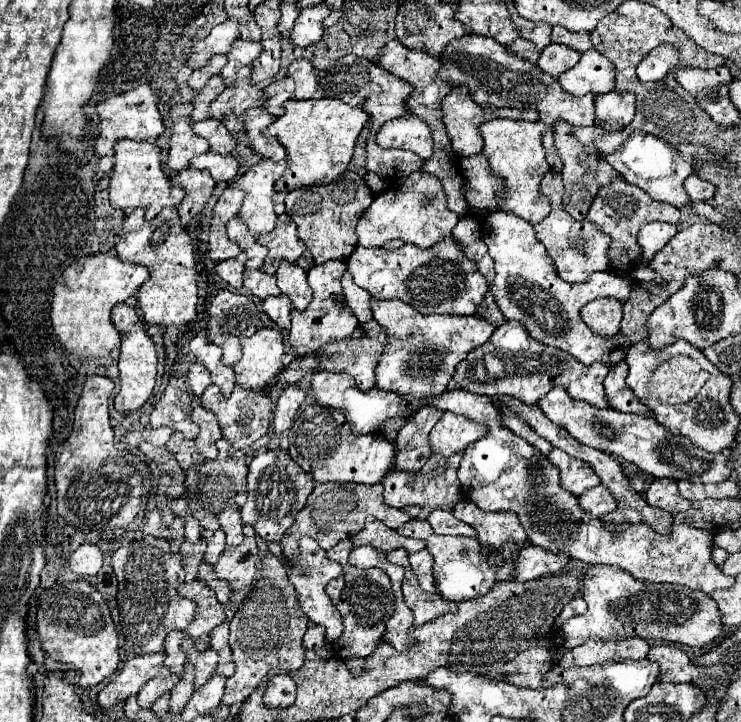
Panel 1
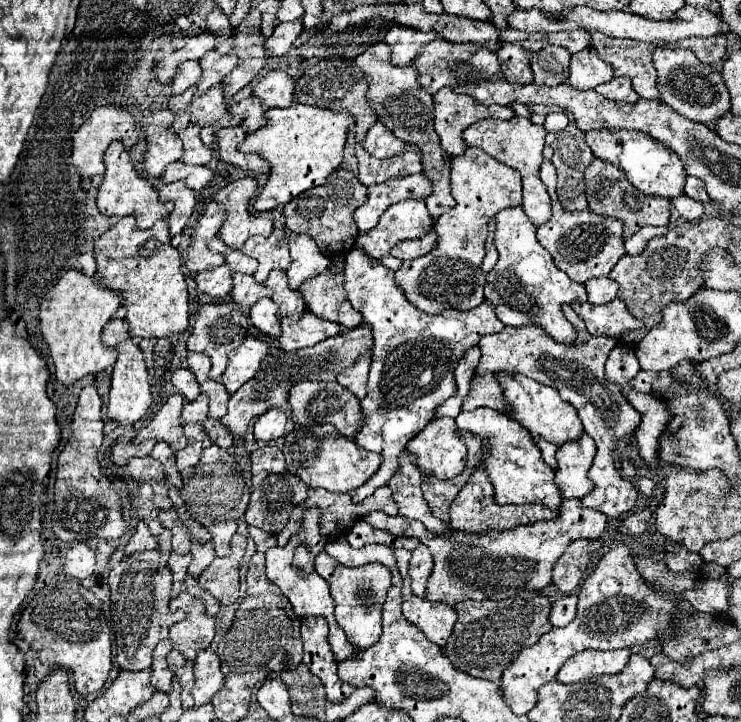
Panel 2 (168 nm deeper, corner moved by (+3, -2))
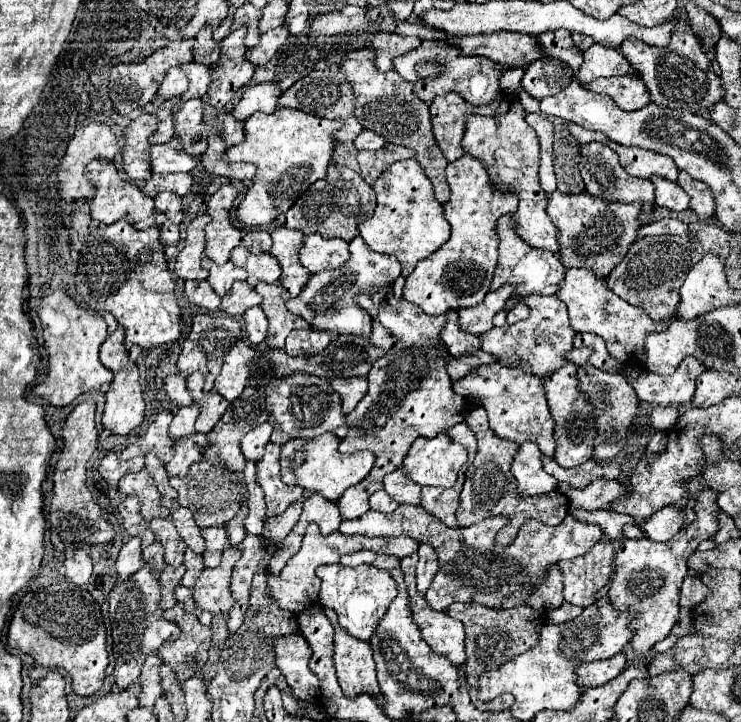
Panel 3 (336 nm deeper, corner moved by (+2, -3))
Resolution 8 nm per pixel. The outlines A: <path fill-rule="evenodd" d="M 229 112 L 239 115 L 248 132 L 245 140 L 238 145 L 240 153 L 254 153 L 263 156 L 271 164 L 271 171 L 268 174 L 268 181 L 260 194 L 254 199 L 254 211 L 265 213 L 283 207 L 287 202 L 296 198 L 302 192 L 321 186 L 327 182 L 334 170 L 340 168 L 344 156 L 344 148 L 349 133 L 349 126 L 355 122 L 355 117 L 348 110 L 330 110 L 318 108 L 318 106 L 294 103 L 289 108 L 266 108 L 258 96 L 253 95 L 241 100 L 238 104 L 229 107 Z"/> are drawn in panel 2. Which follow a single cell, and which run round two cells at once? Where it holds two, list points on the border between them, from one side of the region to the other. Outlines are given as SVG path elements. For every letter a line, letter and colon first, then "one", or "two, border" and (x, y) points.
A: two, border (267, 108), (264, 114), (267, 122), (248, 133)

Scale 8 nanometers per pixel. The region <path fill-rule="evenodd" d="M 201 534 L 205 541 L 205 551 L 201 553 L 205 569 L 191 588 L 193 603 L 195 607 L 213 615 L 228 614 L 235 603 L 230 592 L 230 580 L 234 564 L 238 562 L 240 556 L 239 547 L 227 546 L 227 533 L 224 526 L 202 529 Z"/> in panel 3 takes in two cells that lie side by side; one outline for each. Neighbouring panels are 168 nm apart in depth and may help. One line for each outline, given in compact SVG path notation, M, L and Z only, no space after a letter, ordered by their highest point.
M224 526L201 530L205 541L205 551L201 553L204 568L218 567L223 549L227 546L227 533Z
M225 546L218 567L203 569L191 588L195 607L213 615L228 614L235 603L230 592L230 580L239 556L239 547Z

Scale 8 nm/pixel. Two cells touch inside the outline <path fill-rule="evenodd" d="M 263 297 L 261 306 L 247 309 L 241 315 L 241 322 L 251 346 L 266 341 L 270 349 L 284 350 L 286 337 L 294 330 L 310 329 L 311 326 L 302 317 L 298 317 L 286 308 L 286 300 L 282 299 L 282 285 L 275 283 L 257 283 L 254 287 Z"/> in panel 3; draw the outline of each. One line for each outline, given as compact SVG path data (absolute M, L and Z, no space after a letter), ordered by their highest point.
M257 283L254 287L263 297L261 309L267 317L266 345L270 349L284 350L286 337L294 330L310 329L311 326L302 317L298 317L286 308L286 300L282 299L282 285L275 283Z
M254 306L247 309L245 315L241 315L241 322L247 334L247 340L251 346L258 345L266 339L267 317L261 306Z

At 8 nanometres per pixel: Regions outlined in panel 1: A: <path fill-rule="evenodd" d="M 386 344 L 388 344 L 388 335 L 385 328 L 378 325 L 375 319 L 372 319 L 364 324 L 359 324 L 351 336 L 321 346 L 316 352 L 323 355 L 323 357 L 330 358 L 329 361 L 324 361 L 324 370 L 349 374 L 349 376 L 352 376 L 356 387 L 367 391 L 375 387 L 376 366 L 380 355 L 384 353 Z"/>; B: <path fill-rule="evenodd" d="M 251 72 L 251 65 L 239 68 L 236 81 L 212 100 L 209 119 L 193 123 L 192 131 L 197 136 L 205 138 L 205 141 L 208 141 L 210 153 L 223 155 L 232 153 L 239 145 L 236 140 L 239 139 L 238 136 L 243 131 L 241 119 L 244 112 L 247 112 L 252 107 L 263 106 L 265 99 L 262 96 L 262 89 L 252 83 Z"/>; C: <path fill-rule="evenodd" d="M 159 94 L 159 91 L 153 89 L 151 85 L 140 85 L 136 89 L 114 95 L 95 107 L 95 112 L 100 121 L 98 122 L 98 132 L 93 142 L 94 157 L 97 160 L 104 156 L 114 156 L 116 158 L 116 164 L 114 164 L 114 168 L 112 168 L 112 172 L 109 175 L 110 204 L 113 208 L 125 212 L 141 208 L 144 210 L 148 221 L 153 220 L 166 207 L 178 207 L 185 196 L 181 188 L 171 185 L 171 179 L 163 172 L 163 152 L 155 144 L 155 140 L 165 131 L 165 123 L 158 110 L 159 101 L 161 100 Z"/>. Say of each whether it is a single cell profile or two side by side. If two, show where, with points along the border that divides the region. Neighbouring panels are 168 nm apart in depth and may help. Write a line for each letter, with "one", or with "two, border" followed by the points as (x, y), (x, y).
A: one
B: two, border (209, 119), (217, 119), (228, 131), (237, 136)
C: two, border (154, 141), (125, 137), (114, 145), (112, 148), (113, 155)

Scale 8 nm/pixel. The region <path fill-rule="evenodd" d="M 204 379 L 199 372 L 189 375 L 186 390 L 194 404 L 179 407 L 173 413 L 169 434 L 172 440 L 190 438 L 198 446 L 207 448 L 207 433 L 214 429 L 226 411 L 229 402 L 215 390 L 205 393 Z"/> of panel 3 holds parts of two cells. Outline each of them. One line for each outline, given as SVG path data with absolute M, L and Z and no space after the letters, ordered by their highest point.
M199 372L189 375L186 381L186 390L190 392L191 399L200 410L195 420L195 430L199 434L207 434L214 429L226 411L229 402L222 398L215 390L205 393L204 379Z
M195 404L179 407L173 413L172 423L170 423L169 434L172 440L180 438L190 438L198 446L207 448L207 434L199 434L195 430L195 420L200 410Z

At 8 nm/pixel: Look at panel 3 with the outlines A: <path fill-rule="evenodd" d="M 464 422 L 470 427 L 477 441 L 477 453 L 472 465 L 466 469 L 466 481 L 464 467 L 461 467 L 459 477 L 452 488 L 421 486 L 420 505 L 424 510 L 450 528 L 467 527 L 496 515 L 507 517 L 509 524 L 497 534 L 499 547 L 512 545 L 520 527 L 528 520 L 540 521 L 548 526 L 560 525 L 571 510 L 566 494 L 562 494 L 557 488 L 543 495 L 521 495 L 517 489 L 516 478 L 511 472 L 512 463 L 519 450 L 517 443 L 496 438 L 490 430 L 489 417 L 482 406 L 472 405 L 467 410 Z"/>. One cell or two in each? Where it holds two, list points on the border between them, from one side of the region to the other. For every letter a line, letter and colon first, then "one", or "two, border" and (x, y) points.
A: two, border (464, 481), (459, 492), (459, 503), (455, 511), (456, 522), (459, 525)

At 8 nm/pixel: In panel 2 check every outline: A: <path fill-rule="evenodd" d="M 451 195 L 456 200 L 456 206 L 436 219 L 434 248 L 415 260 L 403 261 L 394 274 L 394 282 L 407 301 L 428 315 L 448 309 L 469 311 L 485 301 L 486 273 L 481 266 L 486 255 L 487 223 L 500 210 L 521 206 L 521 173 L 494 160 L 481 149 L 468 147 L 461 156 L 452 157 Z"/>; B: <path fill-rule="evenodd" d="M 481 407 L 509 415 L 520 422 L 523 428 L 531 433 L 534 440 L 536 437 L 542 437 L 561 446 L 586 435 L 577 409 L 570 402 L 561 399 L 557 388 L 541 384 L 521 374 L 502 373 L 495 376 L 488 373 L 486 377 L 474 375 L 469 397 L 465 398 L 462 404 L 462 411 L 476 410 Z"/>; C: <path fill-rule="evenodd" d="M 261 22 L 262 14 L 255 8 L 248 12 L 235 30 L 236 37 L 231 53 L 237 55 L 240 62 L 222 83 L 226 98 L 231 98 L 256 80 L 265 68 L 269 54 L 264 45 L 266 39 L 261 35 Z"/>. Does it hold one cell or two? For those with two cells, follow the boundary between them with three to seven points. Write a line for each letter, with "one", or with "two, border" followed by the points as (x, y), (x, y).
A: one
B: two, border (495, 376), (503, 390), (504, 400), (511, 408), (512, 416)
C: one

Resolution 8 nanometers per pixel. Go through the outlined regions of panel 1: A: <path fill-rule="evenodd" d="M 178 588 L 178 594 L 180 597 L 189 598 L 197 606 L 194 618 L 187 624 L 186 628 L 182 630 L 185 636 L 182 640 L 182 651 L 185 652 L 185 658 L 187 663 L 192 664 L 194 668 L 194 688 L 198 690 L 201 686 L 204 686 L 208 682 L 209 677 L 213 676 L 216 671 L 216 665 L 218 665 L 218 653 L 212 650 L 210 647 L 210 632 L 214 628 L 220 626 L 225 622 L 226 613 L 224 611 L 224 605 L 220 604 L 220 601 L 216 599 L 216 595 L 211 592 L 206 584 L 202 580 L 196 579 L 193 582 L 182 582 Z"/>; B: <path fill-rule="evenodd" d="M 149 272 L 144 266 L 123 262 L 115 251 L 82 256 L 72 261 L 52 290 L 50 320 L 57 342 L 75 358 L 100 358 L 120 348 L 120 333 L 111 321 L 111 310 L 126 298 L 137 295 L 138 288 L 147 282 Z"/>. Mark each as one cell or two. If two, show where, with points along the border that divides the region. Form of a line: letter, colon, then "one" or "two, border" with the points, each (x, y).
A: two, border (187, 637), (192, 640), (192, 644), (198, 649), (210, 649)
B: one

